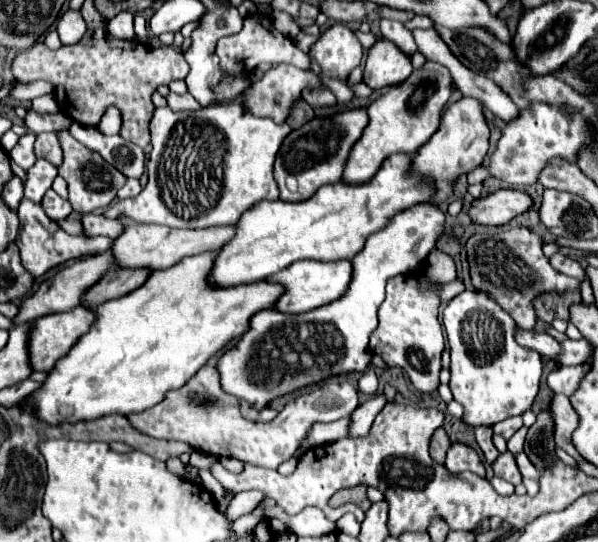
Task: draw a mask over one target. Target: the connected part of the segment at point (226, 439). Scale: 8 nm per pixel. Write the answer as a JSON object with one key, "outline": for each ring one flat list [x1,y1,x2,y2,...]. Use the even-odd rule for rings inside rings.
{"outline":[[206,363,182,389,170,391,166,399,152,409,130,415,130,421,136,429,158,439,184,441,196,451,218,455,218,457,236,457,240,461,250,461,252,465,276,469,280,463,288,461,292,453,300,447,302,437,310,433,314,423,328,423,340,417,350,417,358,407,358,391,348,383,324,383,312,393,290,401,274,421,254,423,240,415,240,403,236,397,222,393,218,371,212,363]]}

